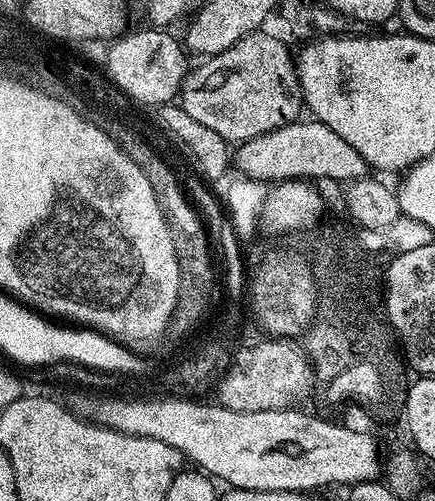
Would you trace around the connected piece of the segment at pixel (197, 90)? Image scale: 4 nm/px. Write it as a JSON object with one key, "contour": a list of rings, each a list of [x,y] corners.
{"contour":[[[266,29],[248,33],[236,45],[224,49],[224,53],[209,56],[198,68],[187,70],[186,80],[182,83],[180,106],[196,121],[201,121],[207,129],[220,133],[231,145],[247,143],[252,137],[260,137],[295,122],[303,114],[302,86],[298,80],[295,56],[290,56],[286,43],[269,35]]]}

